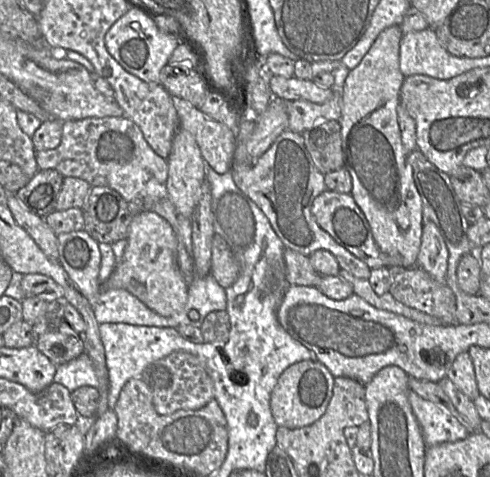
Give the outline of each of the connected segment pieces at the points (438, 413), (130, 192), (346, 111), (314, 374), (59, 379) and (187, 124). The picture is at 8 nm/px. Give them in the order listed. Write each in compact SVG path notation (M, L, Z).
M413 390L408 392L408 400L427 447L463 440L469 435L446 407L423 399Z
M126 117L84 118L64 121L60 144L52 150L35 152L40 170L53 169L63 177L76 177L87 181L92 187L108 187L117 191L127 202L132 217L150 211L155 202L167 197L167 160L154 152L145 140L141 129Z
M400 25L384 29L373 42L357 67L350 70L341 90L341 125L344 166L352 178L352 190L356 204L363 212L379 249L389 256L401 256L402 268L417 265L420 251L423 221L422 201L408 162L408 152L403 146L398 121L400 90L405 76L400 70L399 48L402 37Z
M304 360L286 368L270 395L270 410L278 427L297 429L316 422L326 411L335 377L318 360Z
M86 352L66 364L57 366L54 382L65 386L70 392L82 386L97 389L99 387L92 360Z
M172 96L172 101L180 127L195 138L205 162L218 174L230 172L236 149L236 131L179 97Z

